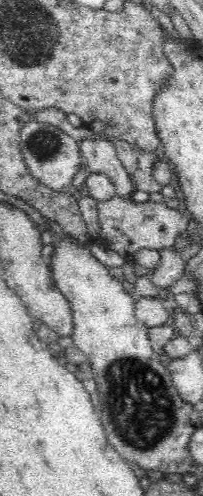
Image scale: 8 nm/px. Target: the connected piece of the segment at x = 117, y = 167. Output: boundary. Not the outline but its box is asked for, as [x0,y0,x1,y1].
[79,138,137,198]

